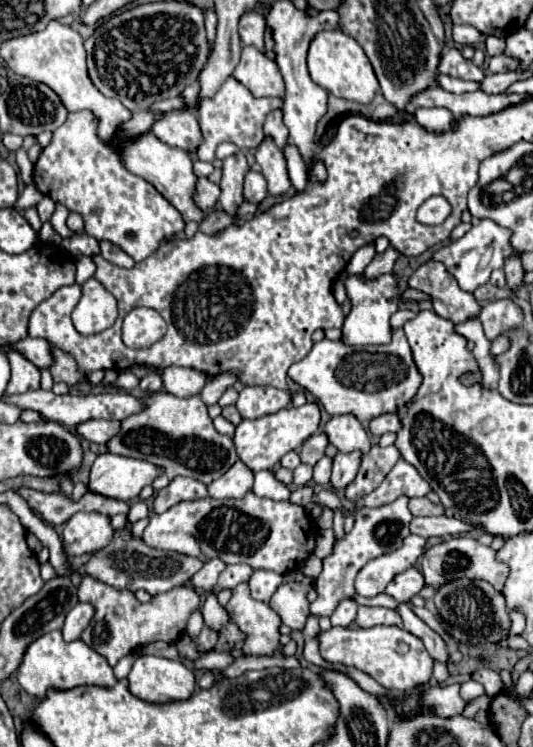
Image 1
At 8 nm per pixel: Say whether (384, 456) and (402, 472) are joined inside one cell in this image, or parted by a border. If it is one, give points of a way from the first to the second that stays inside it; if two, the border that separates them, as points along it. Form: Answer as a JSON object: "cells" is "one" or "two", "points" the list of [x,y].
{"cells":"two","points":[[352,504],[359,497],[374,491],[401,458]]}

